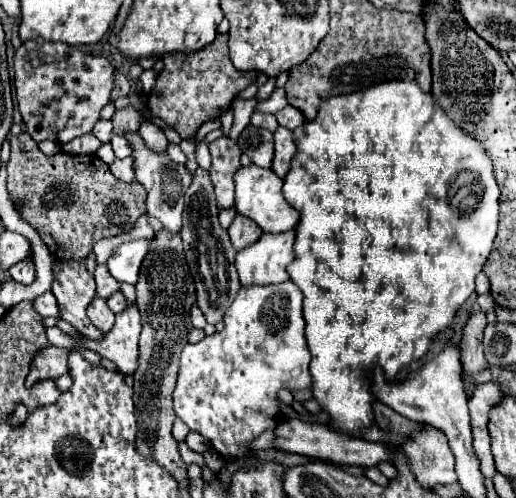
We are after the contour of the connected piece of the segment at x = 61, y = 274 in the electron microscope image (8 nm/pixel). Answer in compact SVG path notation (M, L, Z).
M72 259L56 261L58 273L52 281L52 293L60 307L60 317L64 317L76 331L84 337L100 339L102 333L86 317L88 303L96 297L94 275L86 269L86 261L72 263Z

